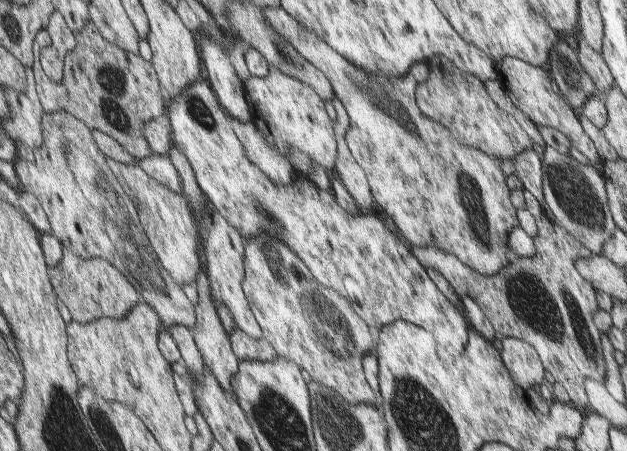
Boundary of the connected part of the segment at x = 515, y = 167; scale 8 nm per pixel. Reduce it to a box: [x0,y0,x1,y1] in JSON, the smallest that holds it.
[497,149,544,202]

